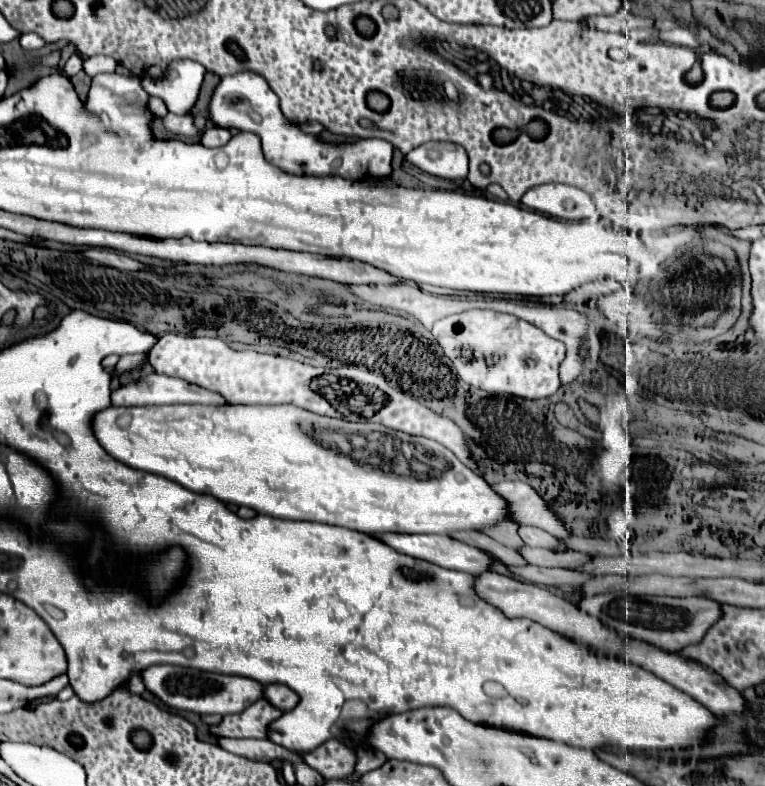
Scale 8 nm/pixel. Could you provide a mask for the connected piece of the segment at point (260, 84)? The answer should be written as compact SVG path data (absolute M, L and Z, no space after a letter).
M238 72L234 76L224 76L208 104L208 118L218 128L234 128L242 132L254 132L262 138L262 150L266 160L286 168L286 172L310 174L310 176L350 176L354 180L372 176L386 178L392 174L392 152L394 146L386 140L366 138L354 144L324 144L314 136L298 132L298 126L290 124L280 114L279 98L268 88L268 82L256 72Z

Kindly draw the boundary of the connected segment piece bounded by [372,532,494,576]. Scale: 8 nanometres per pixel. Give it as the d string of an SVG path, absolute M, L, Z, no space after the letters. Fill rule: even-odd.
M382 532L382 534L372 534L374 538L378 538L380 542L384 542L386 546L390 546L392 550L418 558L418 560L426 560L430 564L442 566L442 568L450 568L450 570L460 570L460 572L468 572L468 574L482 574L488 570L488 566L492 564L492 556L468 546L460 540L454 540L450 536L438 536L438 534L396 534L396 532Z

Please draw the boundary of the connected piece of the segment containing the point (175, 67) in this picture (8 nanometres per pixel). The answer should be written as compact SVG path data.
M172 60L162 78L142 76L140 84L148 96L162 98L170 112L188 114L198 98L204 74L204 66L194 60Z

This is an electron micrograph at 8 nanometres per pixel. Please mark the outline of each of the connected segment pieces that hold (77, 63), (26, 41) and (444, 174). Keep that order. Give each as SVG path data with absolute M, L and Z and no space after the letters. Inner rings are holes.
M72 54L70 60L66 62L66 66L62 68L62 72L64 72L66 76L74 76L74 74L78 74L80 70L82 70L82 58L80 58L78 54Z
M22 34L20 36L20 46L26 50L38 50L44 46L44 40L38 34Z
M426 142L406 154L406 160L438 178L464 180L468 174L468 156L462 146L450 142Z

